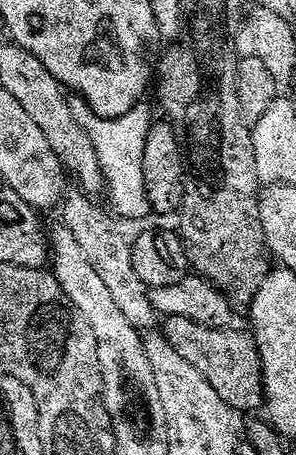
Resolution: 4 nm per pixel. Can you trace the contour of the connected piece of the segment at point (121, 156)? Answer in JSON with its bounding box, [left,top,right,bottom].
[70,98,152,220]

